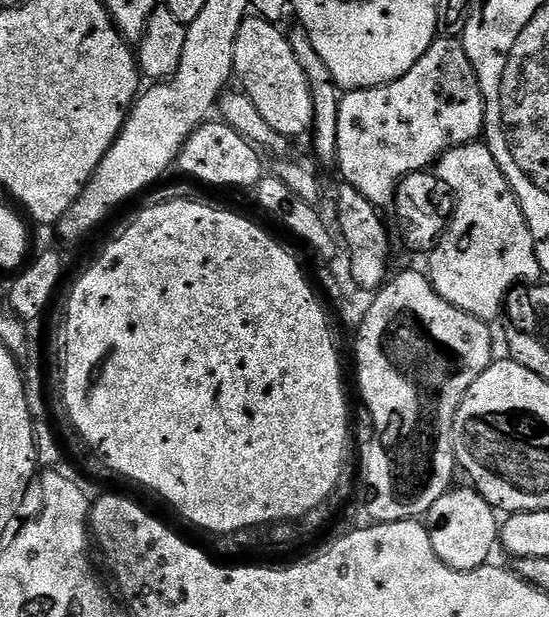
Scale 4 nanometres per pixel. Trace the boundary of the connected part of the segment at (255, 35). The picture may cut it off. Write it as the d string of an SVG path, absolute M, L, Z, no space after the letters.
M247 16L235 36L235 56L233 57L233 72L236 81L241 81L240 89L259 108L259 116L275 128L275 132L286 136L293 134L310 133L313 125L312 92L308 86L307 76L304 70L299 66L299 60L296 59L295 52L289 43L286 31L280 25L269 22L266 18L256 16Z

